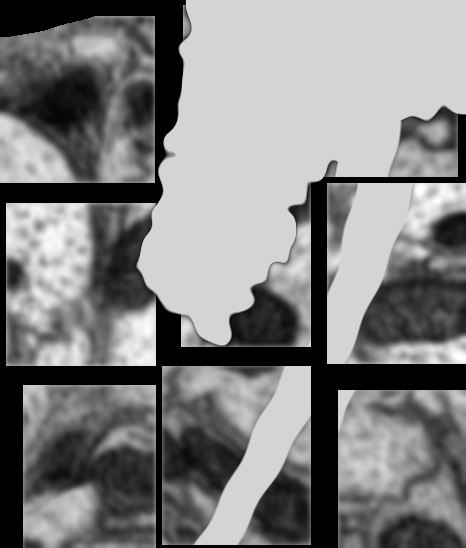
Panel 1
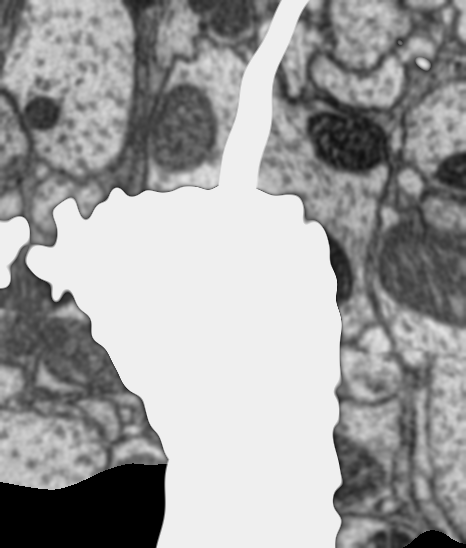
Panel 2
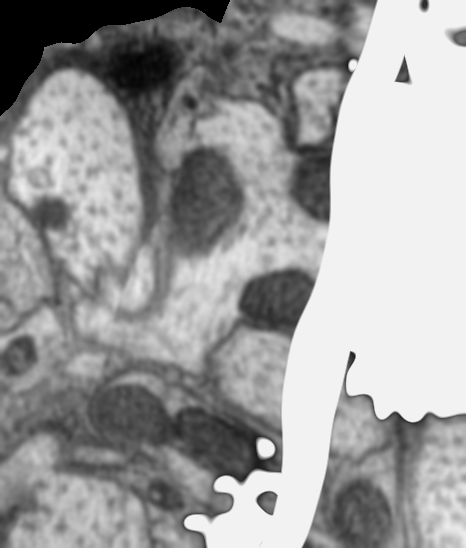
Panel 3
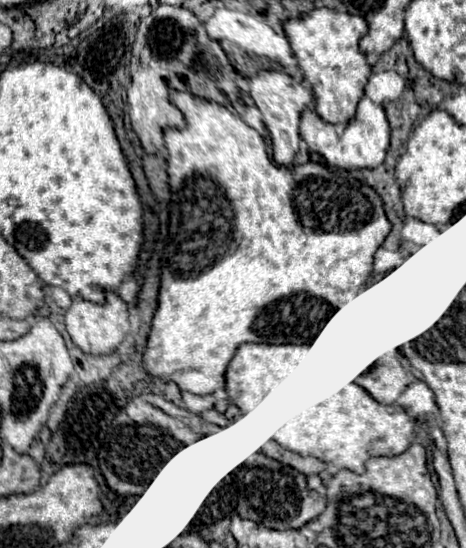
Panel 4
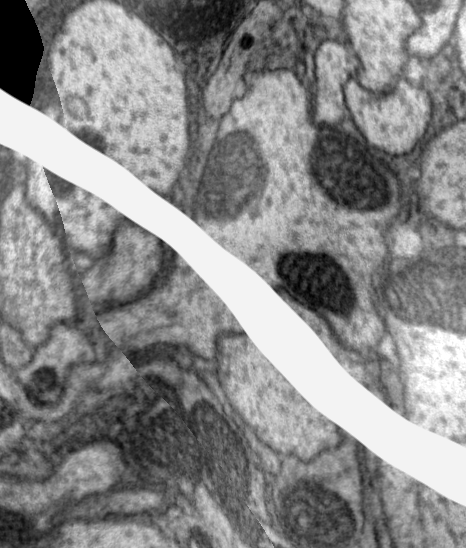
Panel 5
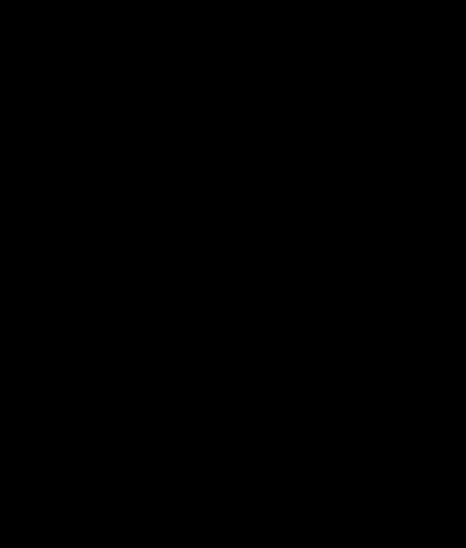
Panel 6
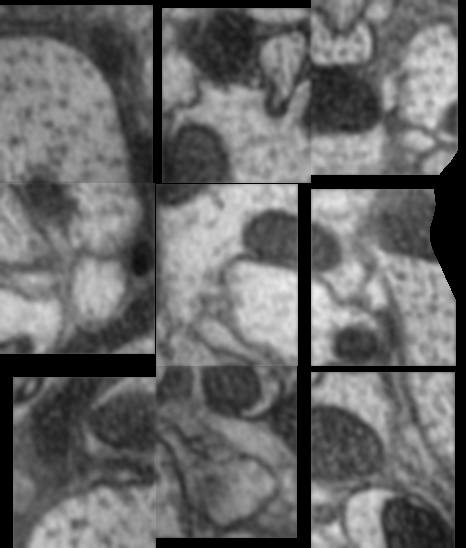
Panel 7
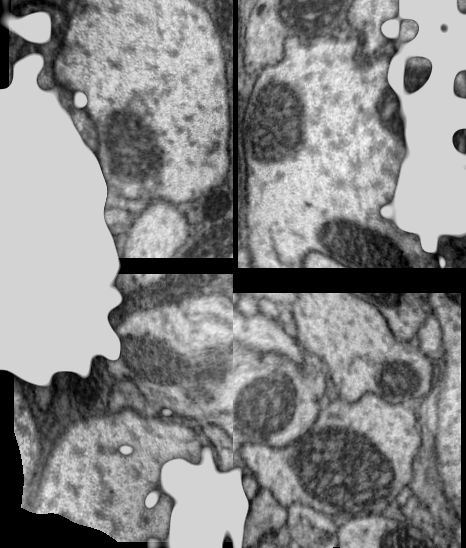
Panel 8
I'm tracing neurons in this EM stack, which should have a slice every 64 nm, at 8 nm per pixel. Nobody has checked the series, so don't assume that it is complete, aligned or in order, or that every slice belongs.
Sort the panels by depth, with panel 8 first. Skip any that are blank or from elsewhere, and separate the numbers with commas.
8, 7, 2, 4, 1, 3, 5

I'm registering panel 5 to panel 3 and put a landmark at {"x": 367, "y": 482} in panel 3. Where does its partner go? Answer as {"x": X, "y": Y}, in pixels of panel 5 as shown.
{"x": 318, "y": 485}

